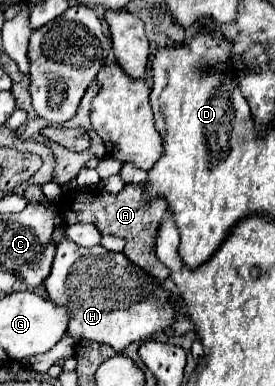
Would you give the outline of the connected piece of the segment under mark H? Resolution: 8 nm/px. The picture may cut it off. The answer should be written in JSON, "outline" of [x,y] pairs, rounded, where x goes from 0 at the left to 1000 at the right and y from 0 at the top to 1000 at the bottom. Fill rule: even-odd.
{"outline":[[[225,617],[204,642],[204,668],[182,715],[160,731],[175,772],[255,803],[247,860],[269,881],[327,881],[451,907],[495,881],[531,881],[589,850],[633,839],[633,803],[611,788],[604,746],[538,715],[444,653],[393,653],[371,637],[298,642],[247,617]],[[225,674],[262,684],[225,684]]]}

